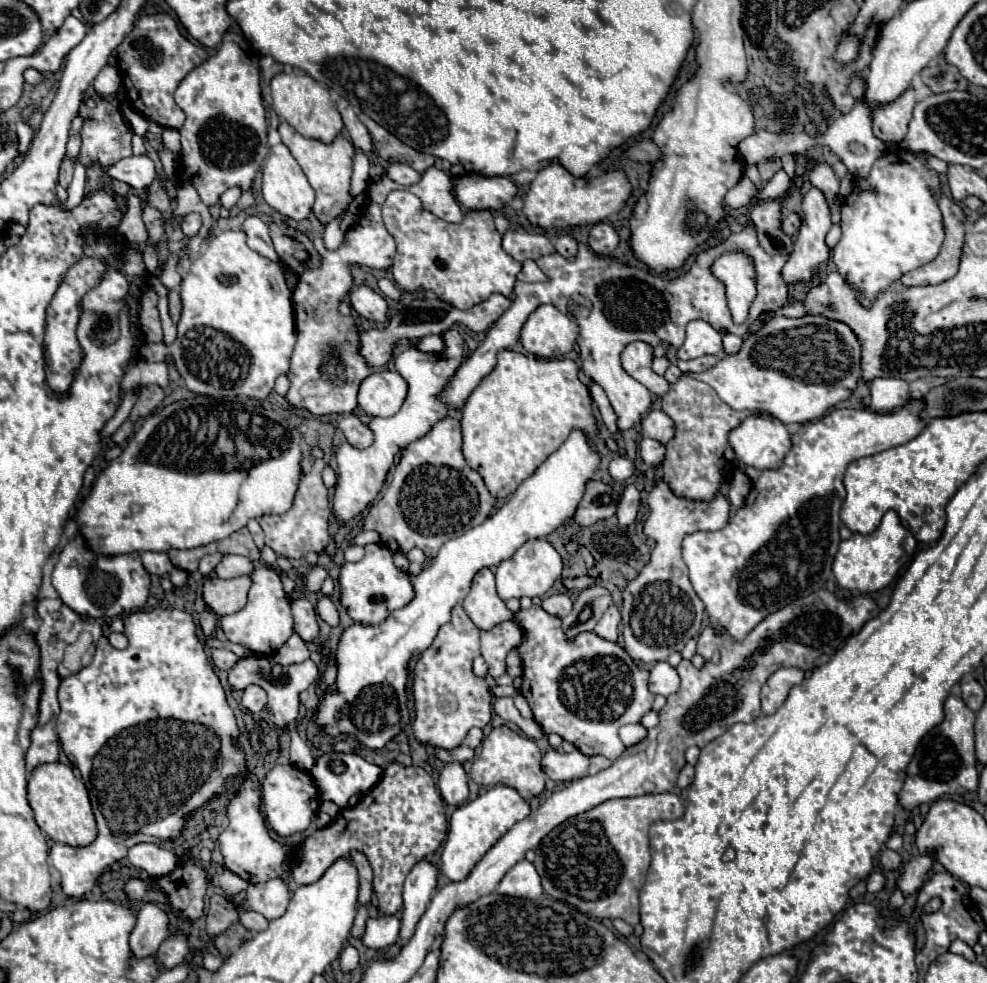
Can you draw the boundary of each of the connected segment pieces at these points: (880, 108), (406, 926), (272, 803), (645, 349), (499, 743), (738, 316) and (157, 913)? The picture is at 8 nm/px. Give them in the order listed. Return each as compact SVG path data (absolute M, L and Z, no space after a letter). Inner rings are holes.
M909 87L895 101L877 105L871 111L873 133L885 143L899 143L905 139L909 121L913 117L915 107L915 91Z
M419 861L409 871L403 885L405 905L403 905L403 917L401 917L401 937L399 937L401 945L409 941L417 921L425 913L437 885L437 877L439 877L439 869L431 861Z
M275 765L263 781L263 809L267 823L279 837L289 837L293 833L305 831L319 811L317 795L317 787L307 771L301 771L295 765Z
M643 341L629 343L625 347L625 351L621 353L623 369L631 377L635 377L639 383L643 383L651 393L661 397L667 393L669 383L665 381L665 377L653 373L651 361L653 361L653 347L649 343L643 343Z
M507 725L493 727L493 731L483 739L481 751L473 761L471 779L479 785L507 785L519 791L523 799L541 795L545 789L545 773L541 771L541 759L537 759L537 743L509 729Z
M725 253L713 263L713 273L727 287L727 301L735 323L743 323L755 299L755 269L745 253Z
M145 903L137 915L137 925L131 933L129 945L135 957L157 953L163 939L169 935L169 917L157 903Z

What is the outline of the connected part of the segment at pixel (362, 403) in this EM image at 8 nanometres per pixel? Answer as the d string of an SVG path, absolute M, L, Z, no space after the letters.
M371 373L363 379L357 403L359 407L373 417L391 417L399 411L407 397L407 383L399 373Z

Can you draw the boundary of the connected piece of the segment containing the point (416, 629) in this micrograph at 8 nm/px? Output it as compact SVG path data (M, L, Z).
M573 429L571 435L567 437L567 441L553 455L549 455L547 461L531 477L527 477L517 487L513 497L509 501L505 501L505 505L497 513L493 513L485 523L469 529L461 537L447 541L439 549L439 555L431 561L431 565L425 567L421 571L421 575L411 577L415 597L409 605L389 613L389 617L379 625L351 625L341 635L339 649L337 649L337 689L339 689L339 693L325 693L323 701L319 703L319 725L323 725L331 737L335 737L339 733L353 735L369 749L381 749L387 741L391 741L401 731L401 721L403 721L403 725L409 723L409 709L407 709L407 695L405 695L405 685L407 685L407 677L409 677L409 669L407 669L409 659L413 655L419 655L419 651L425 651L433 643L439 627L449 621L451 609L455 607L455 603L463 601L467 597L471 581L479 569L499 565L503 559L509 559L525 541L547 537L559 525L573 519L573 513L585 493L585 481L593 479L593 475L599 467L599 461L601 461L601 455L593 449L589 437L581 429Z

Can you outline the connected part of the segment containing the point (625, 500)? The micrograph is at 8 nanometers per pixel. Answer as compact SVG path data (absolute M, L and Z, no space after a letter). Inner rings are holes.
M627 485L623 497L621 497L621 503L619 503L619 509L617 509L617 519L621 525L631 525L637 517L637 511L639 511L639 491L635 489L635 485Z

